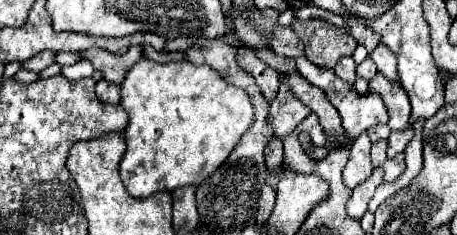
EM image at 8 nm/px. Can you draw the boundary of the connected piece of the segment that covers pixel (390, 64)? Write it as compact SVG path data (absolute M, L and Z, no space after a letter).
M378 45L372 53L370 59L376 63L378 71L388 77L388 81L398 81L398 71L396 71L396 57L392 57L392 51L386 45Z

